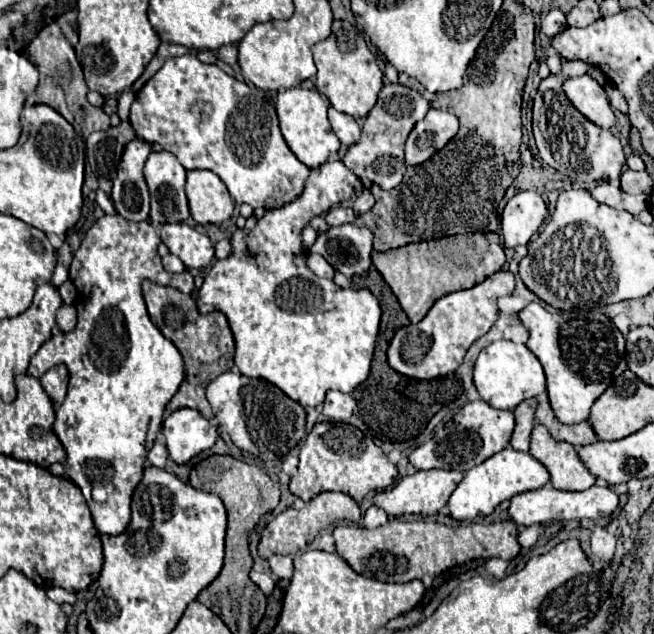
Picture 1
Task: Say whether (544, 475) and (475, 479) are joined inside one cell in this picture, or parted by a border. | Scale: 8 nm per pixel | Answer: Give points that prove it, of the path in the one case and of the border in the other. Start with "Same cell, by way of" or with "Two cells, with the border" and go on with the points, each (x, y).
Same cell, by way of (511, 475), (494, 490)

